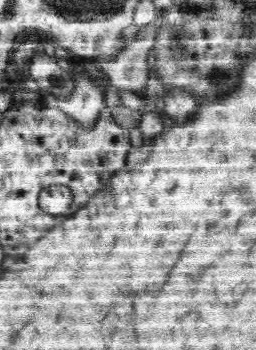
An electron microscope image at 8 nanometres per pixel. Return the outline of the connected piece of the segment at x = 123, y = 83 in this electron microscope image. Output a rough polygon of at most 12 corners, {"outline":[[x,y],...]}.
{"outline":[[162,20],[142,27],[127,51],[100,60],[109,85],[143,96],[147,51]]}

